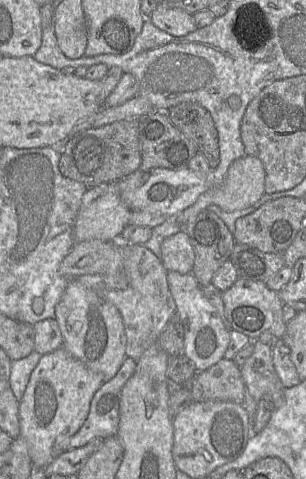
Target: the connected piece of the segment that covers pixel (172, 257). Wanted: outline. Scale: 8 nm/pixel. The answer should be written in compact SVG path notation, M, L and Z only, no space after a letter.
M183 229L163 240L160 259L167 271L176 271L181 274L192 273L194 250Z

